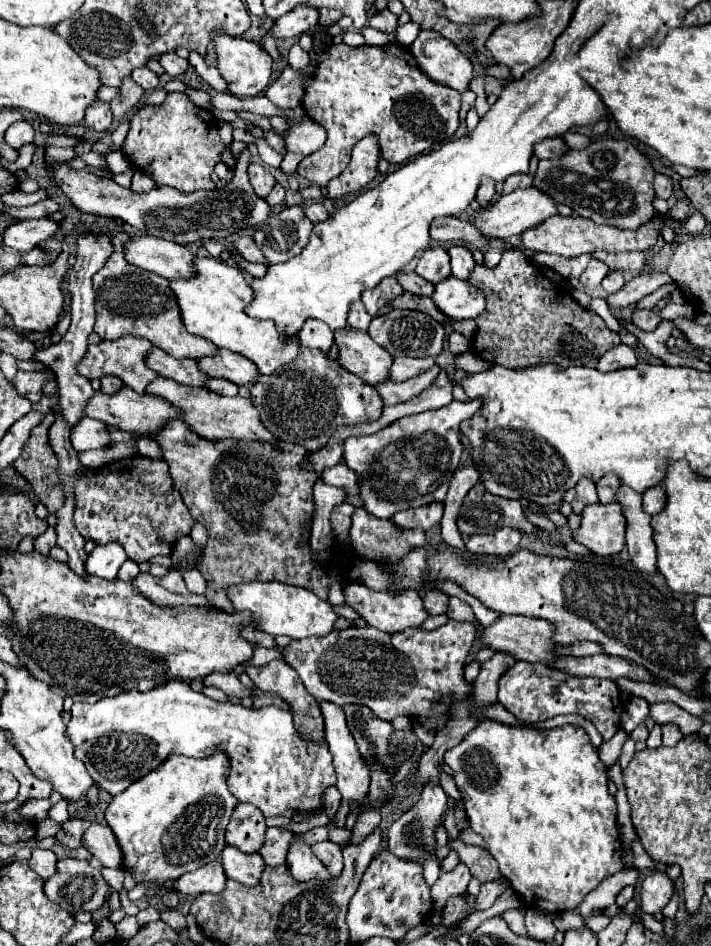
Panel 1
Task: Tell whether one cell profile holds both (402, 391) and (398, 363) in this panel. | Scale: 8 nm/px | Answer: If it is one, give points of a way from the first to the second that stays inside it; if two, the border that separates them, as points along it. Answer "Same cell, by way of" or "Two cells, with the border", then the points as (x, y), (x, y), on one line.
Two cells, with the border (392, 381), (404, 382), (409, 380), (409, 378), (420, 376), (423, 372), (430, 370), (436, 365)

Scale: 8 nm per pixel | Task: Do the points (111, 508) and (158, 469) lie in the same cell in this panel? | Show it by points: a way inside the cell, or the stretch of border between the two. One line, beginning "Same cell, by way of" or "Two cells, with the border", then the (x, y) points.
Same cell, by way of (144, 498)

